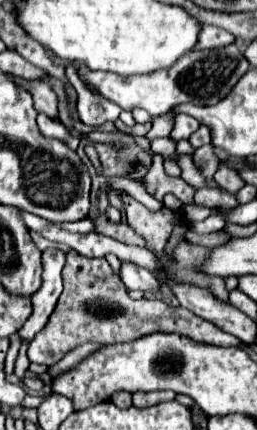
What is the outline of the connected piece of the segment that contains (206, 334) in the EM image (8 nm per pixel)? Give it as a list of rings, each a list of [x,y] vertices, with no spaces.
[[[70,249],[66,253],[66,265],[62,269],[62,277],[64,277],[62,297],[58,299],[58,305],[50,315],[50,321],[46,323],[46,327],[28,345],[26,353],[30,363],[50,367],[56,361],[60,361],[68,351],[72,351],[82,343],[88,343],[88,341],[100,343],[100,345],[126,343],[158,331],[186,333],[196,341],[212,343],[212,345],[240,345],[240,341],[234,335],[222,331],[212,321],[206,321],[184,307],[170,307],[158,299],[156,301],[130,299],[126,285],[122,285],[120,277],[112,271],[112,267],[104,257],[90,259]]]

